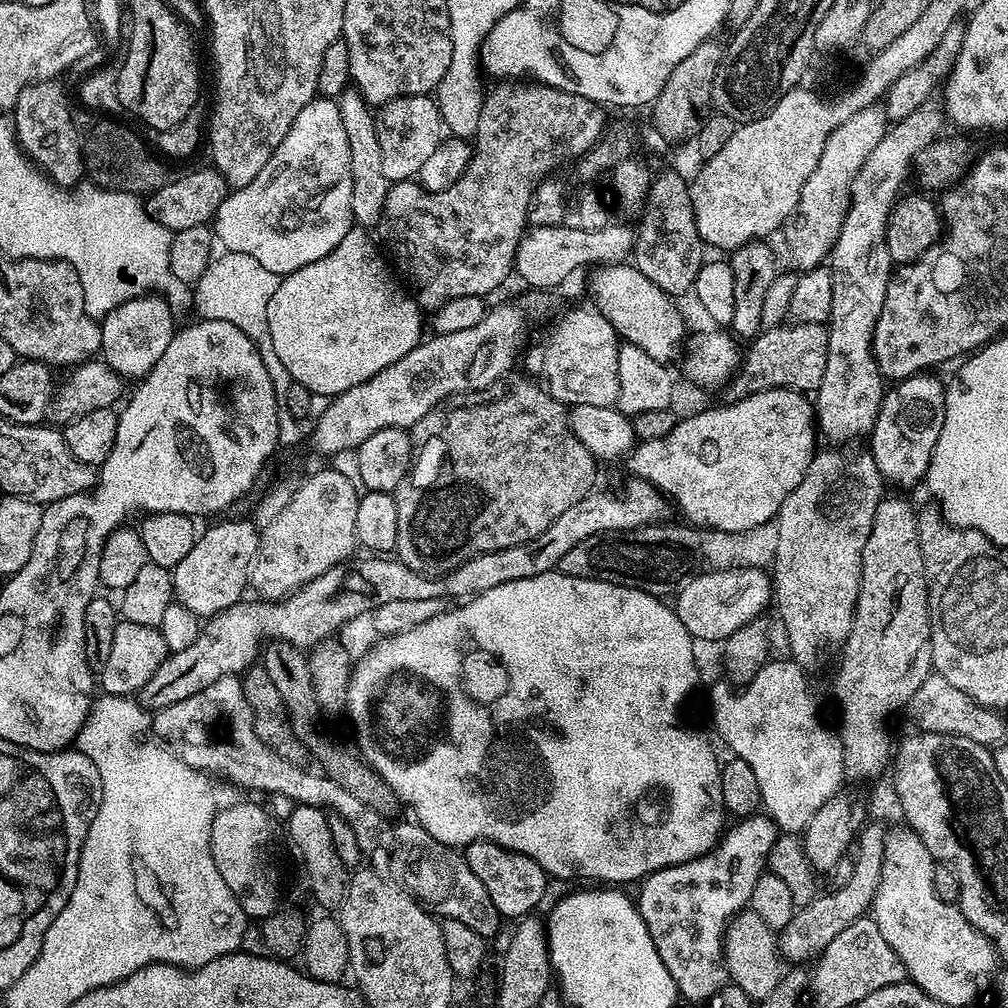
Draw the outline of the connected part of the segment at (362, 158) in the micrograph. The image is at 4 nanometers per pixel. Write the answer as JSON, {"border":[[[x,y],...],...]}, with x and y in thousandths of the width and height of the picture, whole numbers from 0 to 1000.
{"border":[[[346,85],[336,95],[339,125],[343,125],[343,137],[347,141],[347,167],[349,169],[349,216],[358,226],[372,227],[378,221],[381,201],[387,181],[379,173],[379,148],[375,145],[375,129],[370,108],[354,91]]]}

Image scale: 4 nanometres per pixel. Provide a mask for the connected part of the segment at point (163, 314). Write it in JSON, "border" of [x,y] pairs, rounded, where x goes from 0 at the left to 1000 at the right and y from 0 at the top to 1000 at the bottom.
{"border":[[[144,292],[129,296],[129,300],[121,300],[121,304],[102,313],[98,322],[98,352],[118,373],[131,379],[146,373],[147,368],[157,359],[157,355],[165,351],[165,343],[169,343],[171,331],[177,325],[177,321],[171,318],[170,306],[159,292]]]}

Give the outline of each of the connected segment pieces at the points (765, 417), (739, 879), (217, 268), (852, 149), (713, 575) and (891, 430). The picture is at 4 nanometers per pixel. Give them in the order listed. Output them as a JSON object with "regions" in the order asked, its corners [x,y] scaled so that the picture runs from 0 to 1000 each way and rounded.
{"regions":[[[[765,385],[756,387],[752,391],[744,391],[735,397],[715,400],[715,405],[702,405],[699,409],[690,409],[688,413],[672,416],[669,427],[661,431],[661,435],[649,435],[632,439],[622,453],[621,459],[627,467],[628,473],[636,476],[644,476],[651,484],[652,488],[663,493],[664,497],[680,512],[678,515],[684,521],[689,522],[694,526],[706,525],[708,527],[738,527],[748,526],[750,522],[756,522],[757,519],[769,517],[774,509],[774,503],[779,494],[786,489],[788,482],[796,478],[800,466],[804,462],[807,452],[812,447],[810,441],[810,433],[812,437],[812,422],[808,416],[808,401],[805,396],[797,389],[790,389],[787,385]]],[[[762,809],[739,810],[729,815],[731,817],[727,821],[725,818],[715,828],[714,836],[698,849],[644,865],[634,878],[635,910],[641,915],[641,923],[645,923],[645,931],[649,931],[653,948],[661,962],[665,962],[665,970],[669,970],[672,985],[678,991],[680,988],[683,992],[705,993],[723,975],[722,961],[718,958],[718,926],[722,924],[723,915],[745,898],[748,875],[752,875],[754,868],[760,864],[762,849],[770,837],[772,822]]],[[[223,249],[221,253],[215,253],[211,257],[204,272],[200,272],[200,276],[196,276],[192,284],[195,310],[193,313],[200,317],[228,319],[228,323],[236,323],[236,327],[240,327],[244,335],[251,337],[264,363],[264,371],[268,371],[268,379],[272,383],[275,394],[281,395],[292,378],[288,367],[280,363],[272,347],[272,339],[268,335],[268,323],[264,319],[264,308],[268,304],[268,296],[272,296],[272,288],[276,288],[280,275],[272,272],[272,268],[264,268],[260,260],[246,256],[244,252]]],[[[876,106],[856,107],[847,117],[843,117],[827,129],[819,141],[819,149],[815,149],[815,157],[808,167],[808,173],[796,185],[794,199],[790,209],[781,223],[782,246],[786,249],[786,258],[791,267],[814,265],[822,257],[827,240],[835,228],[835,220],[839,216],[839,208],[843,204],[845,182],[863,151],[875,141],[881,131],[883,120]]],[[[757,563],[695,566],[669,591],[669,602],[677,621],[691,636],[718,637],[730,625],[759,610],[758,602],[766,595],[766,572]]],[[[929,371],[904,373],[878,388],[869,421],[863,430],[863,438],[865,437],[863,447],[873,471],[882,481],[890,480],[893,484],[905,484],[912,476],[914,479],[920,473],[927,442],[931,442],[931,431],[935,431],[935,419],[938,419],[938,388],[938,378],[933,378]]]]}

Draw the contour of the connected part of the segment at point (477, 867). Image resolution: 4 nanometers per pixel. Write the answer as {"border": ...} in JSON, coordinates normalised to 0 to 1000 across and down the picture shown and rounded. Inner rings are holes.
{"border":[[[472,833],[459,838],[458,848],[466,863],[470,863],[470,868],[478,874],[478,879],[482,879],[482,887],[486,887],[486,895],[490,895],[497,910],[519,911],[537,900],[538,885],[546,870],[530,851],[500,841],[489,833]]]}

